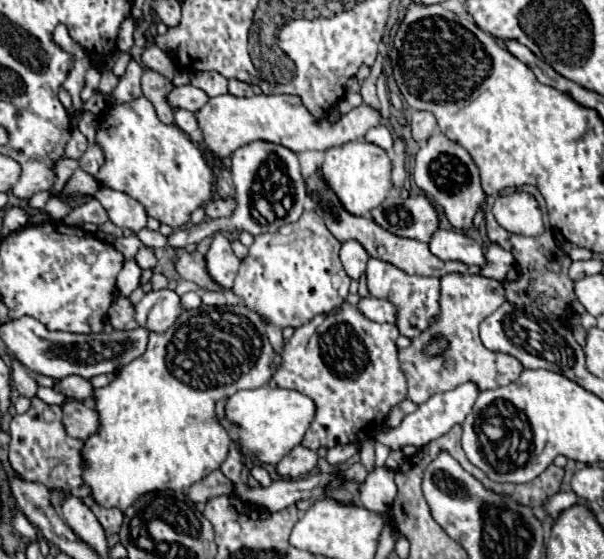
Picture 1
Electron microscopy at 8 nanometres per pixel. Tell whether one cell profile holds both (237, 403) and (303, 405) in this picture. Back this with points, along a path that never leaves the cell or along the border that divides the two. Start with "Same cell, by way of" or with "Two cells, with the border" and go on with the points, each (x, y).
Same cell, by way of (282, 419), (304, 406)

